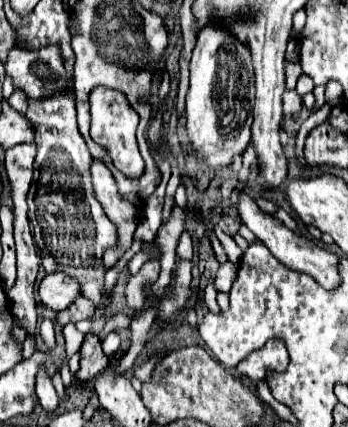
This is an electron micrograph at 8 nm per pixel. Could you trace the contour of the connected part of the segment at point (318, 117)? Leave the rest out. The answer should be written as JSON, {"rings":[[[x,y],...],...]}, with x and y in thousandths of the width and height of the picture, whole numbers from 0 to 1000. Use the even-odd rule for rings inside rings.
{"rings":[[[934,241],[922,255],[899,260],[899,265],[888,269],[888,279],[865,293],[865,302],[859,302],[859,311],[853,311],[853,372],[859,372],[865,382],[871,382],[871,335],[876,335],[876,321],[882,321],[888,302],[899,302],[905,293],[940,283],[940,279],[945,279],[945,265],[951,265],[951,246]]]}

